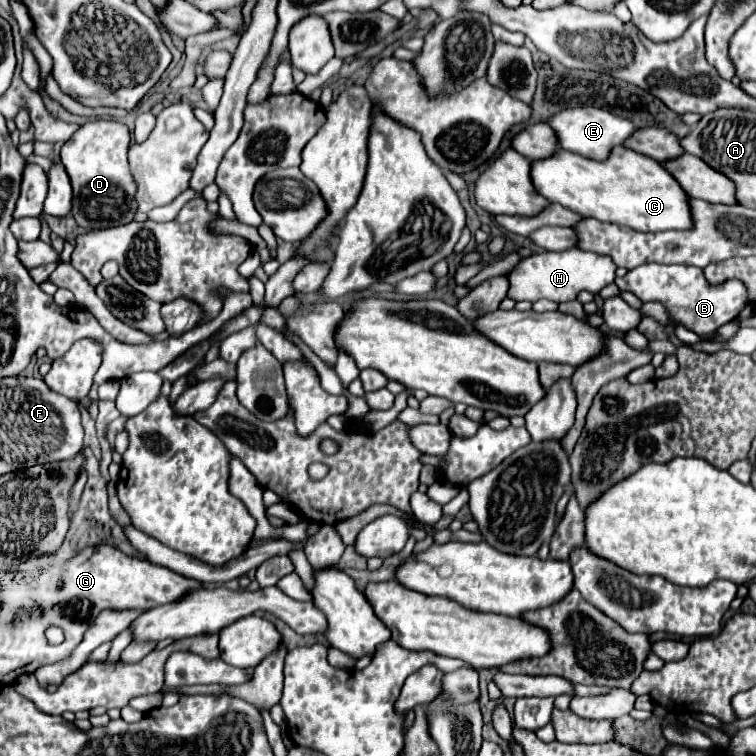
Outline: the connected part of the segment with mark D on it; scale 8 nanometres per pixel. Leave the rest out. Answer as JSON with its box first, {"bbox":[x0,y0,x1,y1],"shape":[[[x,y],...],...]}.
{"bbox":[62,120,134,230],"shape":[[[92,120],[82,124],[72,138],[62,146],[62,164],[70,176],[74,198],[72,216],[84,230],[118,226],[132,222],[134,206],[134,180],[128,166],[130,130],[116,120]]]}

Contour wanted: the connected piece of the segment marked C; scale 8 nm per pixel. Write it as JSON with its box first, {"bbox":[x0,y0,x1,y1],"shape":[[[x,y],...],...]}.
{"bbox":[532,146,694,232],"shape":[[[618,146],[606,162],[596,162],[560,148],[558,154],[532,162],[532,178],[538,194],[586,218],[622,224],[638,232],[694,228],[690,196],[678,180],[654,158],[646,158],[626,146]]]}

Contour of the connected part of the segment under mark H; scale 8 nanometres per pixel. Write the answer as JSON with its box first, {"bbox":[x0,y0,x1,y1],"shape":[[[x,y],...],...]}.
{"bbox":[506,248,617,302],"shape":[[[570,248],[564,252],[540,252],[520,260],[516,268],[506,274],[510,282],[508,298],[528,300],[528,302],[536,302],[540,298],[548,298],[554,302],[568,302],[568,300],[574,300],[580,290],[598,294],[604,286],[614,282],[616,270],[617,266],[610,256],[584,252],[580,248]]]}

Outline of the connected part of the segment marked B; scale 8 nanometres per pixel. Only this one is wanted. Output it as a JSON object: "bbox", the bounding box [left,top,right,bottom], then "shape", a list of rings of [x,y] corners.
{"bbox":[616,264,748,336],"shape":[[[642,264],[630,270],[624,278],[616,278],[620,290],[634,292],[642,302],[660,302],[672,326],[684,326],[700,336],[714,334],[722,324],[734,320],[748,306],[748,288],[738,280],[712,286],[704,278],[704,272],[696,266],[666,266],[666,264]]]}

